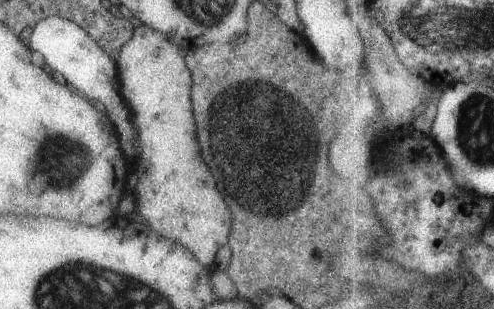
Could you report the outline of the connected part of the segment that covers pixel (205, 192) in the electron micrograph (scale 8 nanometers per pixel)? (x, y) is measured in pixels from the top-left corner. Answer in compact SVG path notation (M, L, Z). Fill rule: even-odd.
M139 25L133 27L129 39L120 47L117 57L117 77L121 97L131 113L135 131L137 131L137 185L135 185L135 207L143 221L165 239L181 243L203 267L214 268L214 257L219 247L227 245L231 227L231 211L223 203L221 195L215 189L213 177L205 167L195 133L191 131L193 121L190 89L192 75L184 61L184 52L179 45L169 41L162 33Z

